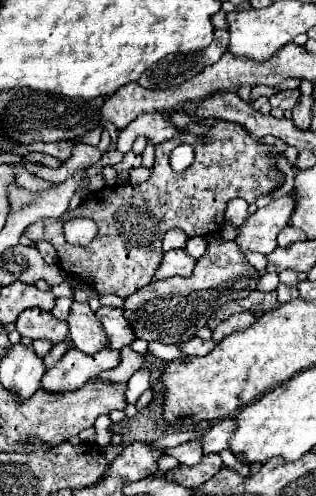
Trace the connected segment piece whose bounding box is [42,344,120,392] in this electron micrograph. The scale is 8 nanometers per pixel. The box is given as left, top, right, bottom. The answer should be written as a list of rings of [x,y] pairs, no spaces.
[[[108,344],[94,352],[84,354],[76,348],[66,350],[62,360],[44,374],[42,388],[48,392],[66,392],[84,386],[90,378],[104,370],[112,370],[120,364],[120,350],[112,350]]]

